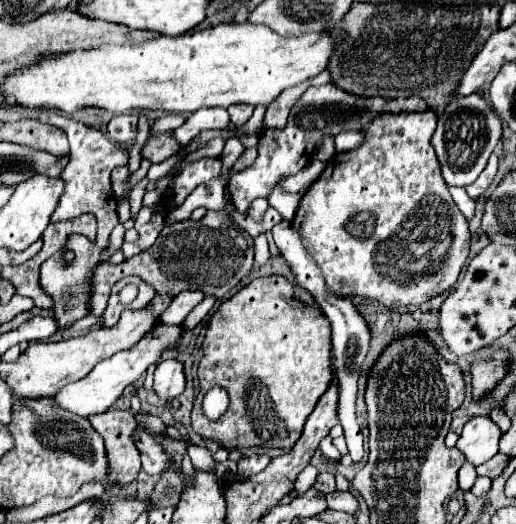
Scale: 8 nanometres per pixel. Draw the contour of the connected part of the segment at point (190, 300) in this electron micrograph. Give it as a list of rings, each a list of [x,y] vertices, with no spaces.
[[[183,291],[181,295],[177,295],[171,305],[163,311],[161,315],[161,323],[167,325],[181,325],[183,319],[187,317],[187,313],[203,299],[201,291]]]

